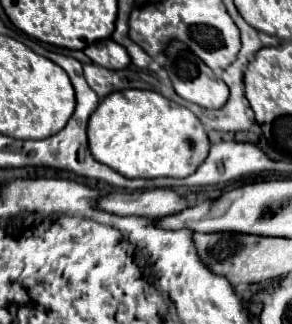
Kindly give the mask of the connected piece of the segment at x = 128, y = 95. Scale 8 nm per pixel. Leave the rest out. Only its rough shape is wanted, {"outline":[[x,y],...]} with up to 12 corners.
{"outline":[[147,90],[103,98],[93,158],[125,178],[185,178],[211,146]]}

